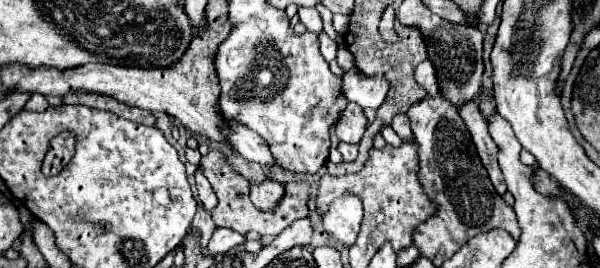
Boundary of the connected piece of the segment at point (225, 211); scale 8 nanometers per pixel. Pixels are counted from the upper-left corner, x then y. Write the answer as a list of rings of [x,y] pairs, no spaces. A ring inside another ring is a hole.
[[[210,148],[206,156],[202,156],[200,162],[204,176],[208,178],[208,182],[212,184],[212,190],[218,196],[218,204],[212,210],[212,218],[216,222],[216,226],[224,226],[230,228],[234,232],[240,234],[248,234],[248,232],[258,232],[258,234],[270,234],[270,236],[278,236],[288,224],[292,224],[296,218],[304,218],[308,216],[310,208],[310,184],[304,180],[298,182],[286,182],[284,184],[284,196],[282,202],[278,202],[278,206],[274,210],[258,210],[250,198],[248,198],[248,180],[244,176],[240,176],[230,162],[224,158],[224,154],[218,148]]]

